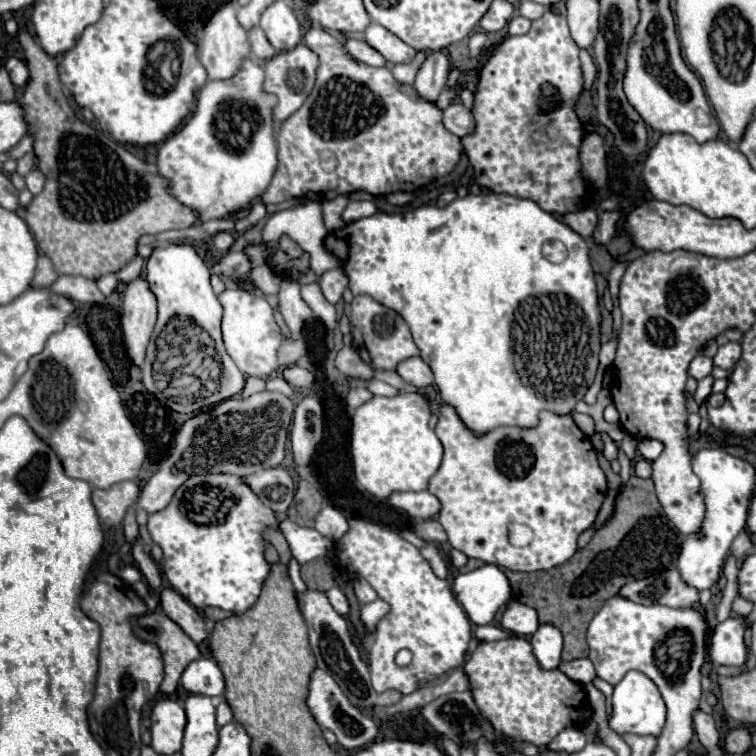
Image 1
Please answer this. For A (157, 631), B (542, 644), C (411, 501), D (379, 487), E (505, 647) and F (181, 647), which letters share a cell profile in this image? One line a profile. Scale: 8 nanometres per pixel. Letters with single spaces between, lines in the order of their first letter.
A F
B
C
D
E

